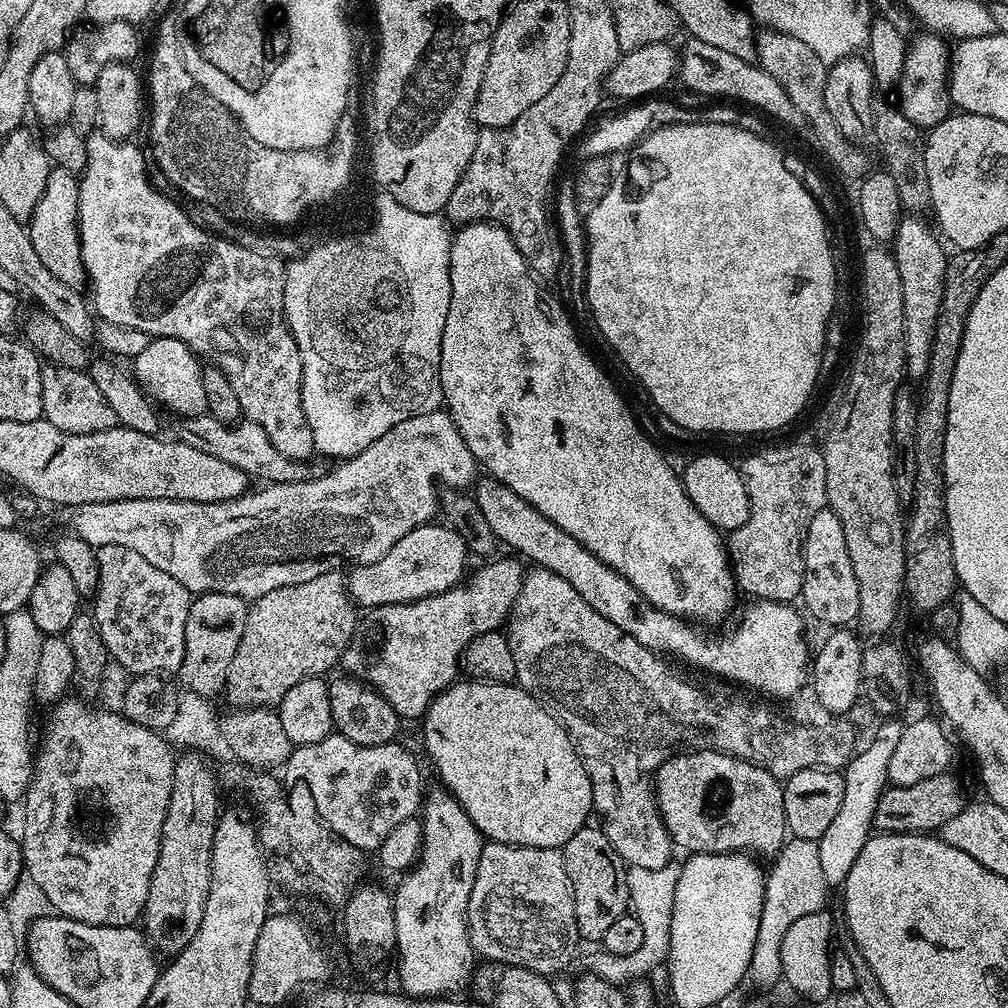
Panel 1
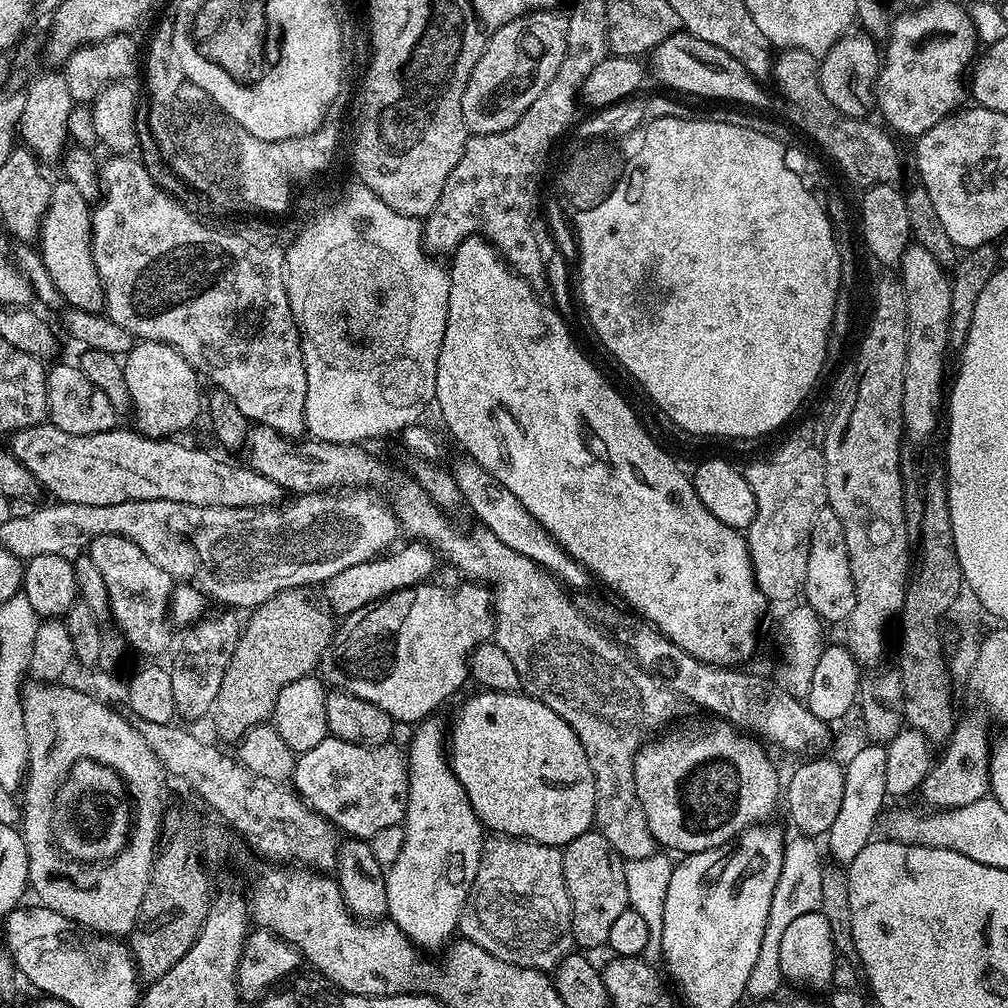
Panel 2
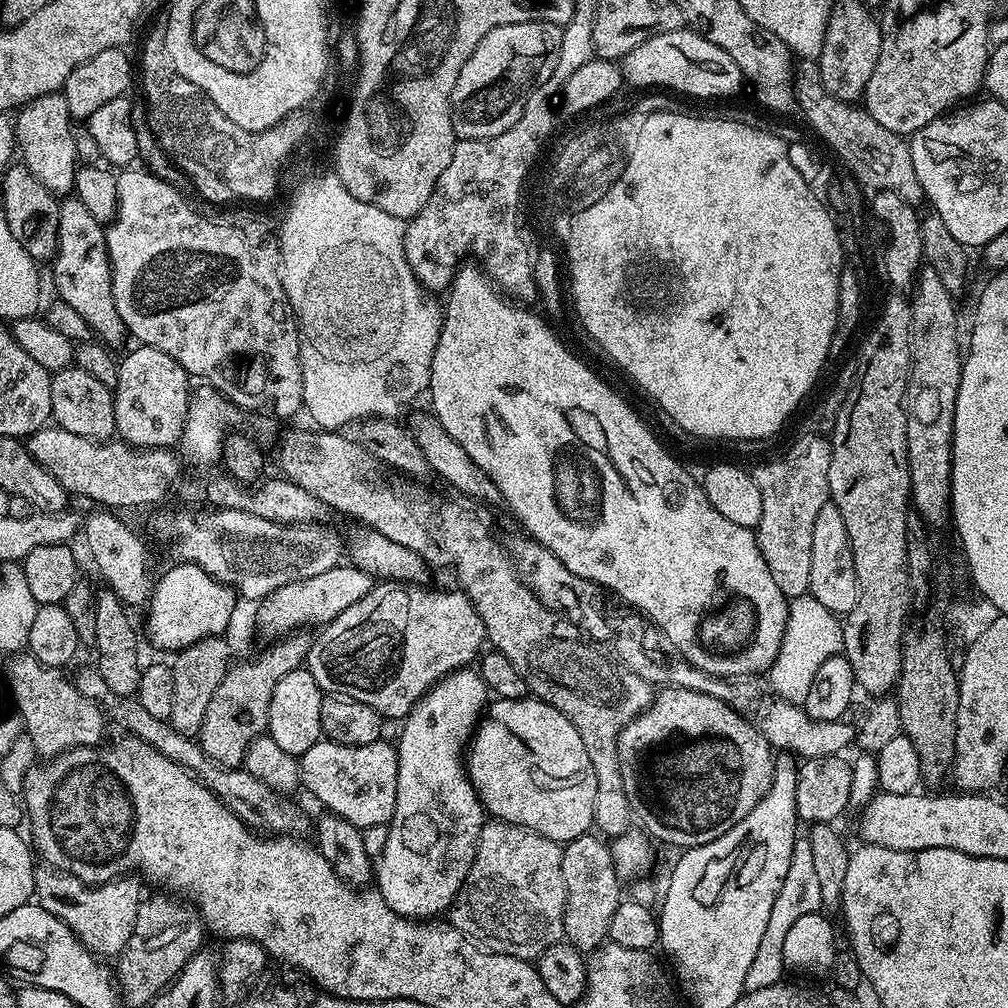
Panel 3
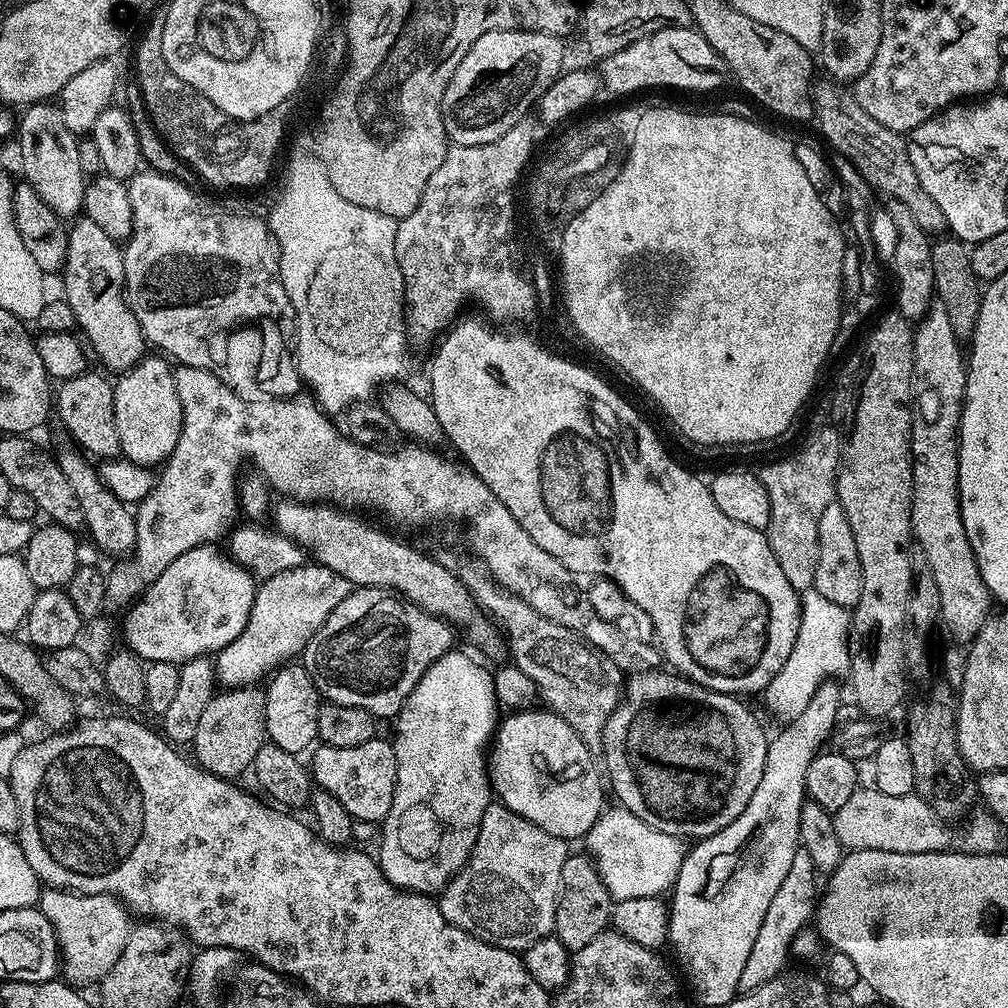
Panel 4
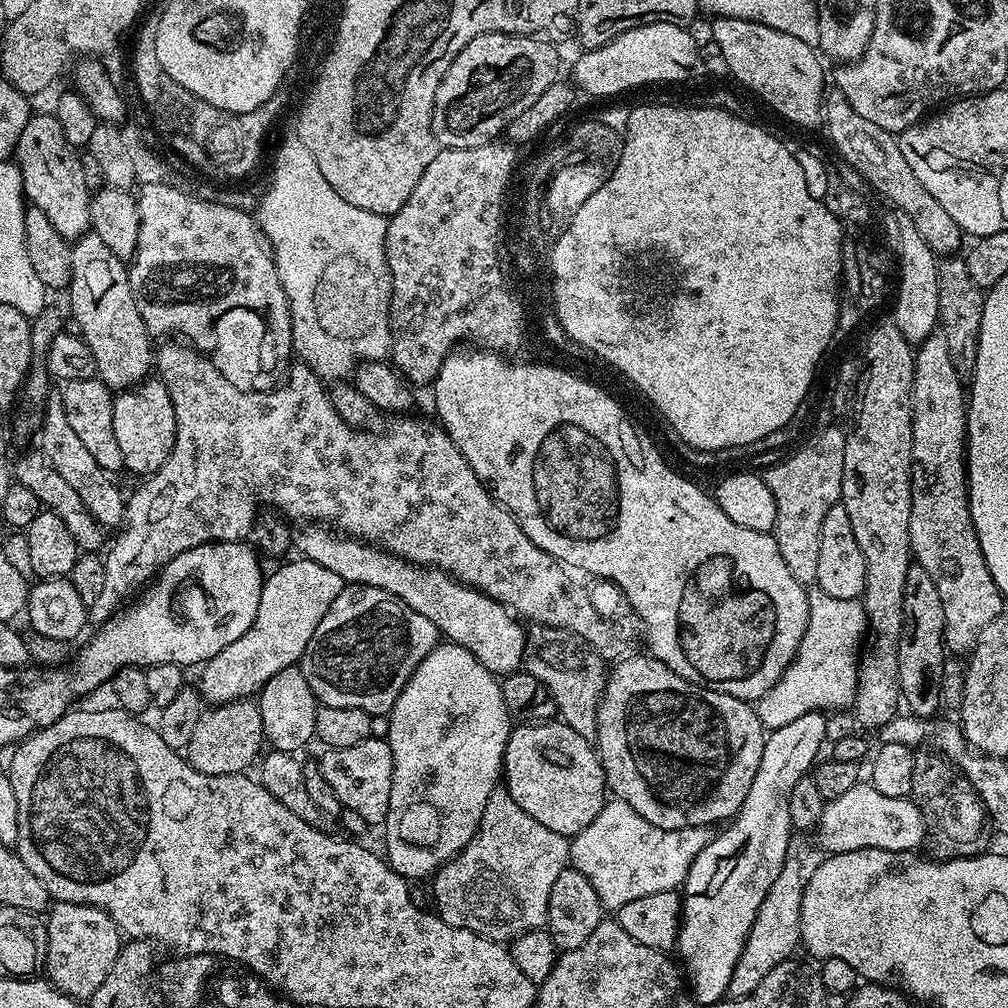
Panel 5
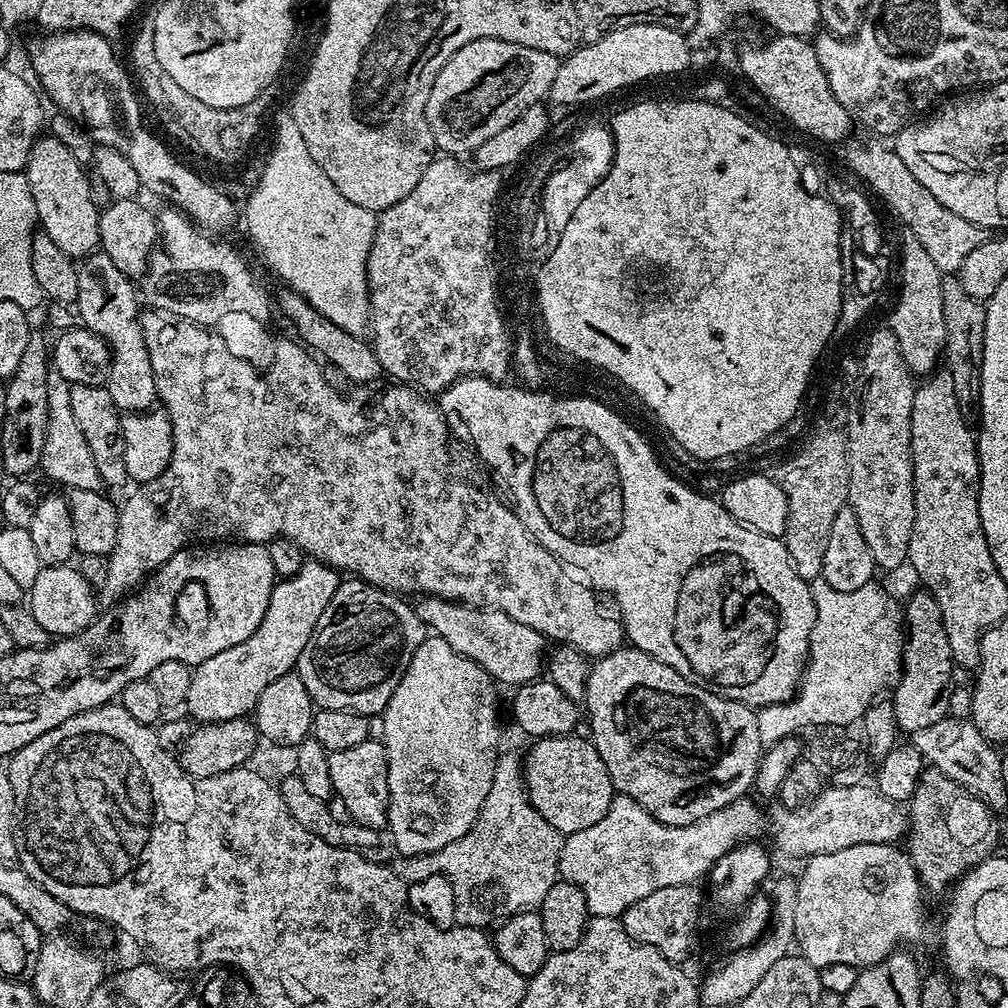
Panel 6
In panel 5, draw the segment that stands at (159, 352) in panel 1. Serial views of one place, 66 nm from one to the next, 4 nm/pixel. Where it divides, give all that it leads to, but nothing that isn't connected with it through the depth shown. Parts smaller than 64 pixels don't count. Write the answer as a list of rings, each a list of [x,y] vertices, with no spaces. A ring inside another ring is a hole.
[[[149,378],[135,390],[125,390],[112,401],[114,406],[114,435],[118,438],[118,446],[122,450],[124,468],[132,471],[139,478],[153,476],[170,458],[170,450],[174,450],[176,441],[176,415],[174,402],[170,402],[170,394],[164,381]]]

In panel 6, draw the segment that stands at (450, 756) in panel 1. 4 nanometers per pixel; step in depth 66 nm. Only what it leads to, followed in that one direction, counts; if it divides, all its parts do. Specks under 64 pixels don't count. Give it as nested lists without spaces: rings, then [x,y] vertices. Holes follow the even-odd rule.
[[[577,734],[566,736],[545,736],[537,739],[536,744],[523,757],[524,786],[528,790],[528,800],[554,826],[554,830],[563,832],[565,836],[578,830],[586,830],[586,826],[594,826],[610,810],[610,802],[614,789],[610,782],[610,774],[592,745],[591,739],[584,740]]]

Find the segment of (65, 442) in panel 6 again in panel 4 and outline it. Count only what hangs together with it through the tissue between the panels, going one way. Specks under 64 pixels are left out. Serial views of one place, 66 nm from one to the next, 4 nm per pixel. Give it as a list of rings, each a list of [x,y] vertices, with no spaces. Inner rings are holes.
[[[68,452],[64,457],[59,457],[58,463],[62,474],[66,474],[66,482],[70,482],[70,486],[82,506],[84,528],[87,531],[92,531],[93,542],[106,555],[122,555],[120,557],[123,557],[125,554],[131,553],[132,547],[136,545],[136,517],[133,509],[129,505],[123,504],[106,487],[104,481],[100,479],[99,471],[94,467],[93,461],[83,455],[80,456],[75,456],[74,453]]]

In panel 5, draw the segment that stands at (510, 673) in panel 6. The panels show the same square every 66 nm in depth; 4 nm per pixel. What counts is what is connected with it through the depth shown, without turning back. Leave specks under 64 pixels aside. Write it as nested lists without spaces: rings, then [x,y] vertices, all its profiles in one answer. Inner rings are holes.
[[[315,522],[295,529],[294,548],[303,559],[318,562],[318,566],[326,566],[326,570],[334,570],[345,585],[365,584],[396,596],[410,606],[410,610],[434,622],[437,633],[445,641],[470,650],[470,654],[474,654],[474,658],[478,658],[478,662],[482,662],[482,666],[497,678],[503,678],[523,665],[526,630],[520,626],[521,621],[485,592],[460,583],[448,573],[401,560],[393,552],[385,552],[375,544],[365,544],[363,540],[337,534],[331,527]]]

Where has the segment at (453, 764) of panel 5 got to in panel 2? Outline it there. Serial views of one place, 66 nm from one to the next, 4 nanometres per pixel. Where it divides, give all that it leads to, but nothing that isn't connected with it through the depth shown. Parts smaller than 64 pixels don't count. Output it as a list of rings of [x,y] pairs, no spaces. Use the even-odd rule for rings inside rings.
[[[436,718],[421,720],[415,725],[412,742],[407,745],[408,762],[408,808],[404,811],[402,827],[404,841],[397,860],[386,868],[386,902],[388,916],[408,935],[408,939],[417,949],[443,949],[457,935],[460,927],[460,914],[472,889],[474,878],[478,874],[480,859],[484,853],[486,829],[478,814],[462,790],[462,782],[452,773],[449,753],[446,751],[446,728]]]

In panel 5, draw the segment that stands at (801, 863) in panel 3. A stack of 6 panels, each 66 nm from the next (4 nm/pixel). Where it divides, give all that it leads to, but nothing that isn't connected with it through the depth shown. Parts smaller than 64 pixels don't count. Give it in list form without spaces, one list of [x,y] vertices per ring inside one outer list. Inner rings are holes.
[[[789,856],[779,871],[778,878],[774,880],[770,893],[763,899],[762,906],[755,916],[754,926],[751,927],[742,954],[739,956],[738,965],[731,975],[728,993],[733,999],[752,993],[774,966],[784,963],[794,954],[792,953],[794,948],[799,947],[805,879],[806,872],[805,869],[802,870],[801,862],[796,856]]]

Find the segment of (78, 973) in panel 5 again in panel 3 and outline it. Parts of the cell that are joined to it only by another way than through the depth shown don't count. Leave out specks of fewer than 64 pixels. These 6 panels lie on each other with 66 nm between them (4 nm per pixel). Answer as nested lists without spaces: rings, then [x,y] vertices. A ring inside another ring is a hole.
[[[36,868],[35,903],[41,904],[50,914],[54,914],[72,933],[83,942],[89,952],[101,957],[119,957],[121,950],[130,942],[134,930],[134,918],[142,899],[139,879],[117,878],[105,884],[84,884],[69,872],[57,872],[54,868]]]

